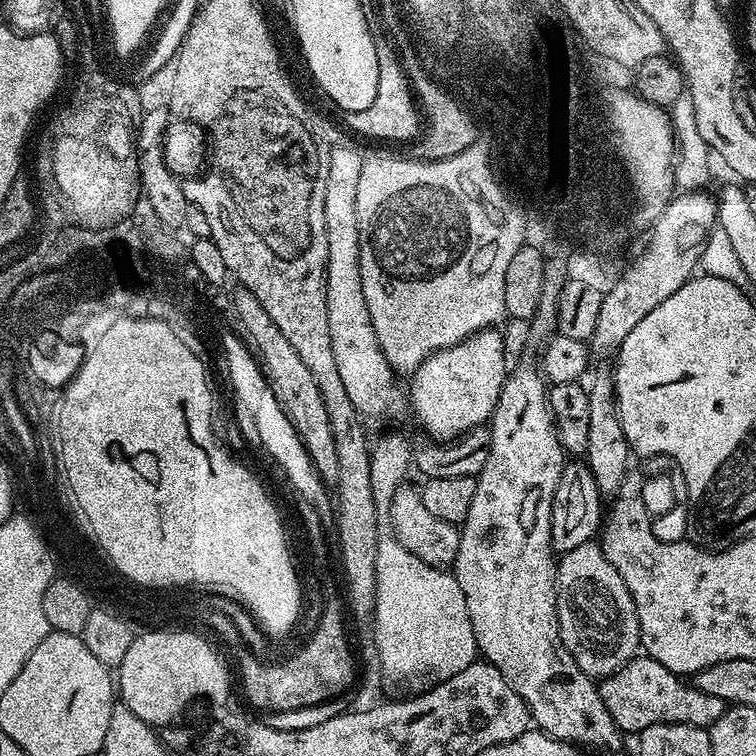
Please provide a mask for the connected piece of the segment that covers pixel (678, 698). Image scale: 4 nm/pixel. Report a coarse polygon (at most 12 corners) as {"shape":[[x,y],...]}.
{"shape":[[633,656],[598,687],[624,734],[655,724],[708,728],[722,698]]}

